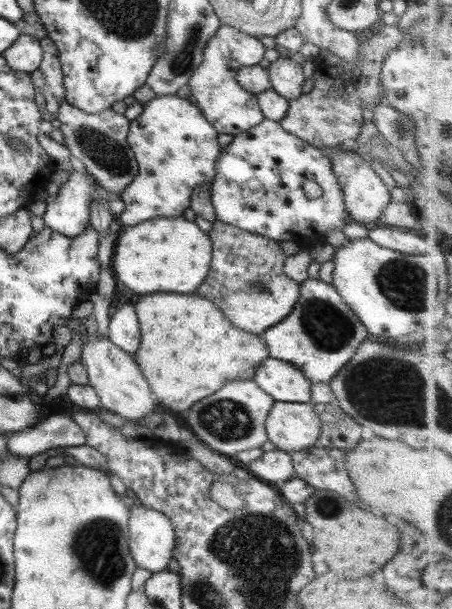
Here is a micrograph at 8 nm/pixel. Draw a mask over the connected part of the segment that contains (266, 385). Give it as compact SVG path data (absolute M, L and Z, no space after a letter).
M265 358L257 366L252 381L274 402L310 403L311 383L288 363Z

